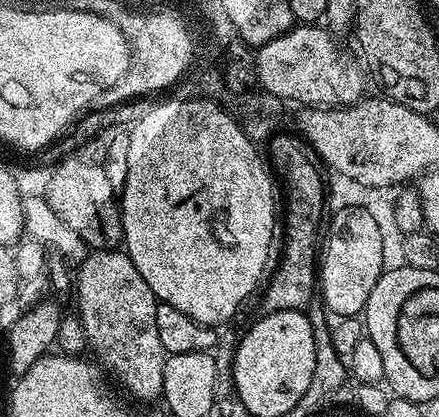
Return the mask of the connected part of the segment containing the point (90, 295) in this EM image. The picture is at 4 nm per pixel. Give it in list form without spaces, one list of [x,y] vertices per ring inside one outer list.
[[[92,250],[80,265],[79,271],[75,273],[75,298],[79,303],[78,316],[84,325],[84,330],[87,331],[90,350],[94,352],[97,357],[96,360],[101,367],[112,377],[112,375],[119,381],[120,385],[137,399],[157,399],[161,397],[162,383],[163,383],[163,367],[165,366],[165,358],[167,356],[165,348],[160,342],[159,331],[156,330],[156,316],[155,311],[158,307],[157,297],[151,291],[151,287],[147,285],[147,281],[139,274],[139,269],[131,262],[129,255],[120,250]]]

